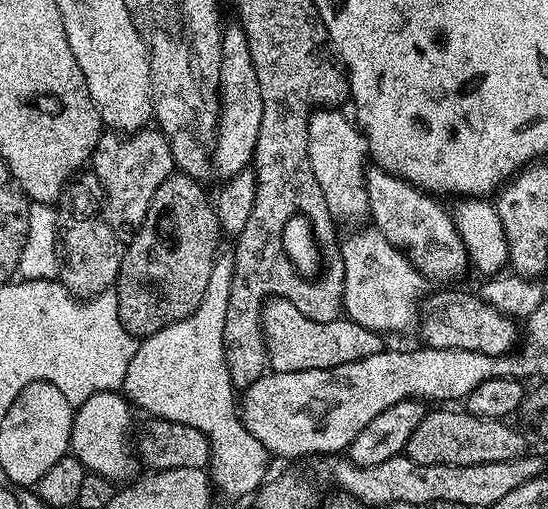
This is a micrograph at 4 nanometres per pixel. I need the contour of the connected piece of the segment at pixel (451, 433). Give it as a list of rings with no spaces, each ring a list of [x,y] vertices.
[[[440,406],[437,412],[425,411],[422,422],[414,426],[414,432],[410,434],[410,442],[406,442],[404,452],[411,460],[422,466],[478,466],[486,462],[506,462],[525,455],[524,436],[516,428],[511,428],[511,423],[494,418],[478,418],[467,410],[451,412],[451,407]]]

